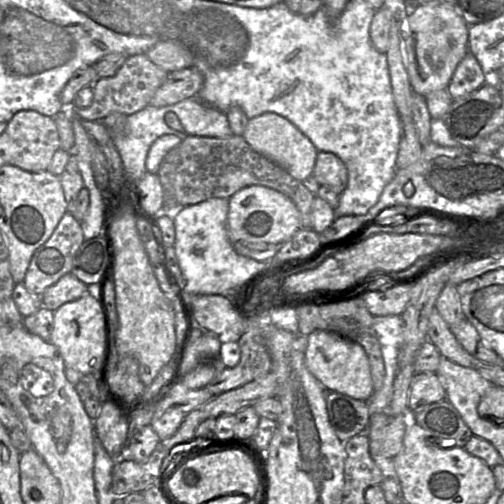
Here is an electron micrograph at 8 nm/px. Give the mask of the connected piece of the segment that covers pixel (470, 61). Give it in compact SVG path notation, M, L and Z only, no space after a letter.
M468 52L458 64L447 90L452 99L457 100L478 90L490 78L483 72L475 56Z

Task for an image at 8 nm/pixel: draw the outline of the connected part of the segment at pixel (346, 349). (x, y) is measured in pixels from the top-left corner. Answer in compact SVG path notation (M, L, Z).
M316 330L308 335L304 352L307 369L326 387L352 398L367 401L374 392L370 364L364 348L337 333Z

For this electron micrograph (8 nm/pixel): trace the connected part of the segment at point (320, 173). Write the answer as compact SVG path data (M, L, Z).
M319 152L312 174L320 185L332 188L339 195L348 185L348 172L344 162L331 152Z

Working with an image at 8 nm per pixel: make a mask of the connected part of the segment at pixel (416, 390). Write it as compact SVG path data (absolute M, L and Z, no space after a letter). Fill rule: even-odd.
M416 372L412 378L408 409L410 413L421 407L446 399L445 389L436 375L432 372Z

